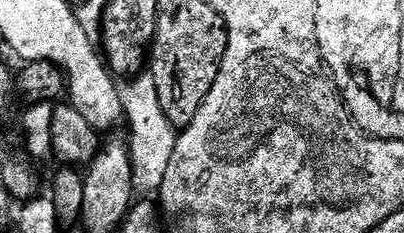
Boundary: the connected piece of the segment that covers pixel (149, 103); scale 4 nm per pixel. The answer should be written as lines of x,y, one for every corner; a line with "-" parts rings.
143,73
132,79
117,81
119,101
125,107
126,120
131,120
131,139
129,138
130,157
132,159
132,187
134,198
141,199
155,191
160,192
172,165
176,160
178,132
165,123
161,131
155,131
154,115
157,115
155,78

